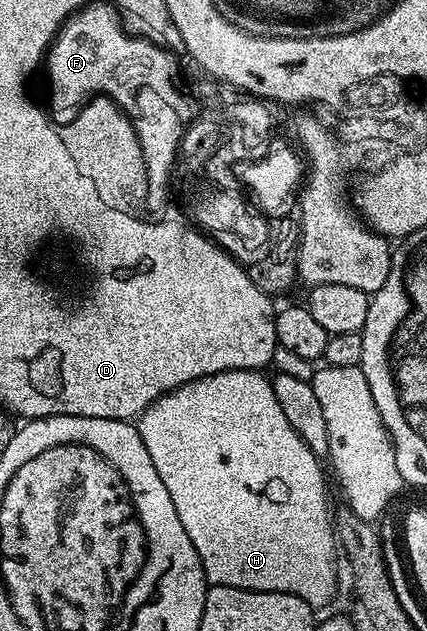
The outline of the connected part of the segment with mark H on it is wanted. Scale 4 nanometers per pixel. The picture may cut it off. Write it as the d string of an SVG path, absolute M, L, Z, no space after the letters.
M257 370L257 371L225 371L225 372L224 372L224 373L216 373L216 374L215 374L215 375L209 375L209 376L208 376L208 377L200 377L200 378L199 378L199 379L197 379L197 380L196 380L196 381L188 381L188 382L187 382L187 383L185 383L185 384L184 384L184 385L180 385L180 386L179 386L179 387L178 387L178 388L177 388L177 389L175 389L175 390L174 390L174 391L167 391L167 392L166 392L166 394L164 394L164 395L161 395L161 396L160 396L160 397L159 397L159 398L158 398L158 400L156 400L156 401L155 401L155 402L154 402L154 403L153 403L153 405L152 405L152 406L150 406L150 407L148 407L148 408L146 408L146 410L145 410L145 411L143 411L143 412L142 412L142 414L141 414L141 415L139 415L139 416L138 416L138 418L137 418L137 420L136 420L136 426L137 426L137 428L138 428L138 432L139 432L139 433L140 433L140 437L141 437L141 438L142 438L142 440L143 440L143 441L144 441L144 446L145 446L145 447L147 447L147 448L148 448L148 457L152 457L152 465L156 465L156 473L160 473L160 481L164 481L164 485L165 485L165 486L166 486L166 488L167 488L167 489L168 489L168 497L172 497L172 505L176 505L176 517L180 517L180 525L184 525L184 533L188 533L188 537L189 537L189 539L191 539L191 541L192 541L192 545L196 545L196 553L197 553L197 554L198 554L198 556L199 556L199 557L200 557L200 561L201 561L201 562L202 562L202 568L203 568L203 569L204 569L204 573L205 573L205 574L206 574L206 581L207 581L207 584L210 584L210 585L213 585L213 586L216 586L216 587L235 587L235 588L236 588L236 589L248 589L248 590L249 590L249 591L287 591L287 593L288 593L288 594L290 594L290 595L295 595L295 596L296 596L296 597L300 597L300 598L301 598L301 599L302 599L302 600L304 600L304 601L305 601L305 603L309 603L309 604L310 604L310 606L311 606L311 607L313 607L313 608L315 608L315 609L321 609L321 607L322 607L322 606L327 606L327 604L329 604L329 603L330 603L330 602L331 602L331 600L330 600L330 599L329 599L329 597L328 597L328 596L326 596L326 591L336 591L336 588L337 588L337 587L338 587L338 586L339 586L339 584L338 584L338 563L337 563L337 561L336 561L336 560L334 560L334 551L335 551L335 555L336 555L336 523L335 523L335 520L334 520L334 519L333 519L333 518L332 518L332 511L331 511L331 515L330 515L330 503L329 503L329 501L328 501L328 500L326 500L326 479L325 479L325 477L324 477L324 476L322 476L322 466L323 466L323 464L322 464L322 463L321 463L321 462L320 462L320 460L318 460L318 459L317 459L317 457L315 457L315 456L314 456L314 454L313 454L313 453L312 453L312 449L310 449L310 448L309 448L309 446L308 446L308 445L307 445L307 444L306 444L306 443L305 443L305 441L303 441L303 440L302 440L302 439L301 439L301 437L300 437L300 434L298 434L298 432L297 432L297 431L296 431L296 429L294 429L294 428L293 428L293 427L292 427L292 425L290 425L290 424L289 424L289 423L288 423L288 420L287 420L287 418L286 418L286 417L284 417L284 412L283 412L283 410L282 410L282 409L280 409L280 404L279 404L279 402L278 402L278 401L276 401L276 394L274 394L274 392L273 392L273 385L272 385L272 383L271 383L271 380L270 380L270 379L269 379L269 378L267 378L267 376L266 376L266 377L264 377L264 376L262 376L262 375L265 375L265 374L263 374L263 372L262 372L262 371L261 371L261 370Z

